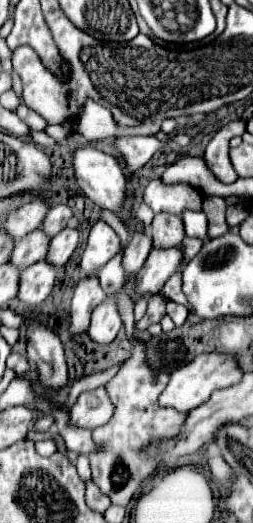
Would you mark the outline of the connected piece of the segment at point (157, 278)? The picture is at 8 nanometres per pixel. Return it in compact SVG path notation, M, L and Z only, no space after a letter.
M154 247L138 273L138 293L158 293L164 283L180 269L184 259L182 247L168 247L158 249Z

